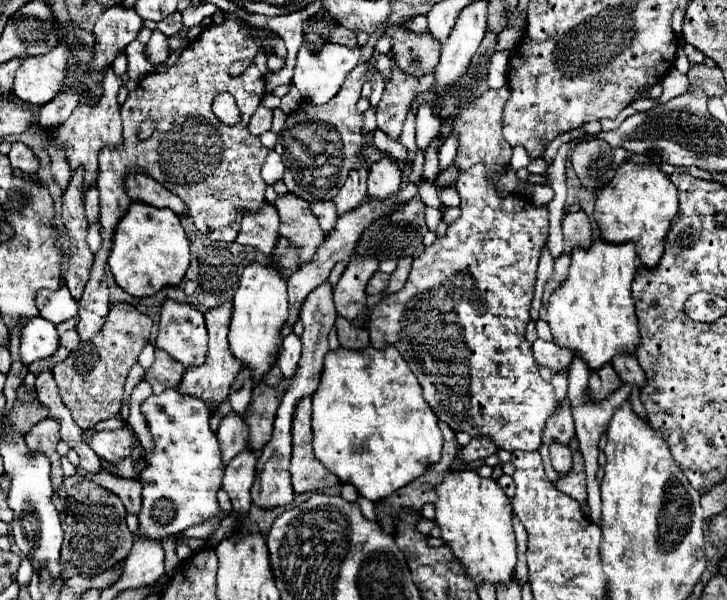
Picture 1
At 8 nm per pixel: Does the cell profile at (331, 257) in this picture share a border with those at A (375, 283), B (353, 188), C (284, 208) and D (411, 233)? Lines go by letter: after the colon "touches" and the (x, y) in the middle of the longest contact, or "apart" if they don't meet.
A: apart
B: touches (354, 209)
C: touches (315, 253)
D: touches (364, 230)

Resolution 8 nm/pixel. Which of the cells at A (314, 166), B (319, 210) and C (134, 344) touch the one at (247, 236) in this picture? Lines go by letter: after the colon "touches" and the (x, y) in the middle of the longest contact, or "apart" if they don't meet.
A: apart
B: apart
C: apart

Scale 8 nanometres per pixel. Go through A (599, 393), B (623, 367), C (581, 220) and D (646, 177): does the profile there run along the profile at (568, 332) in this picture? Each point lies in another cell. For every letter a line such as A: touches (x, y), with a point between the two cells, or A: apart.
A: touches (601, 367)
B: touches (622, 353)
C: touches (580, 248)
D: touches (624, 243)

